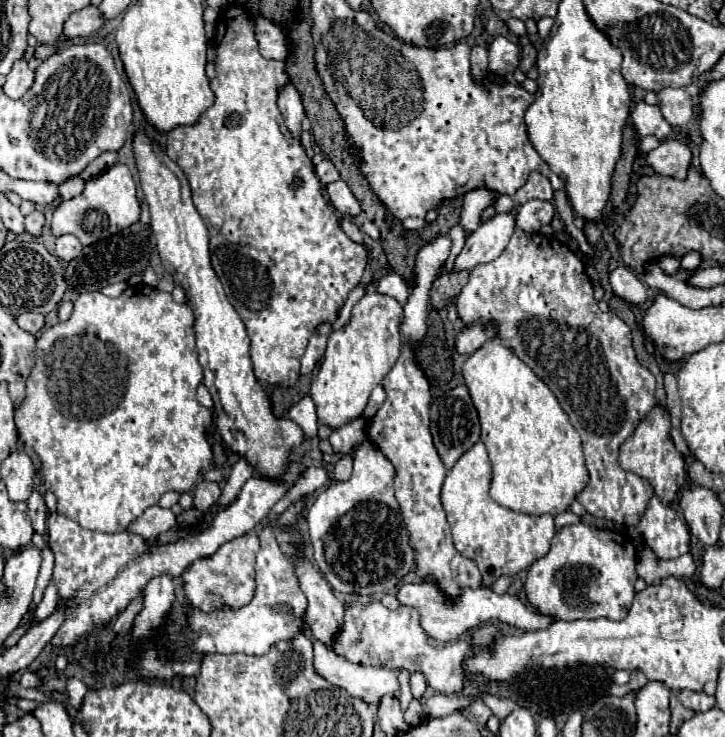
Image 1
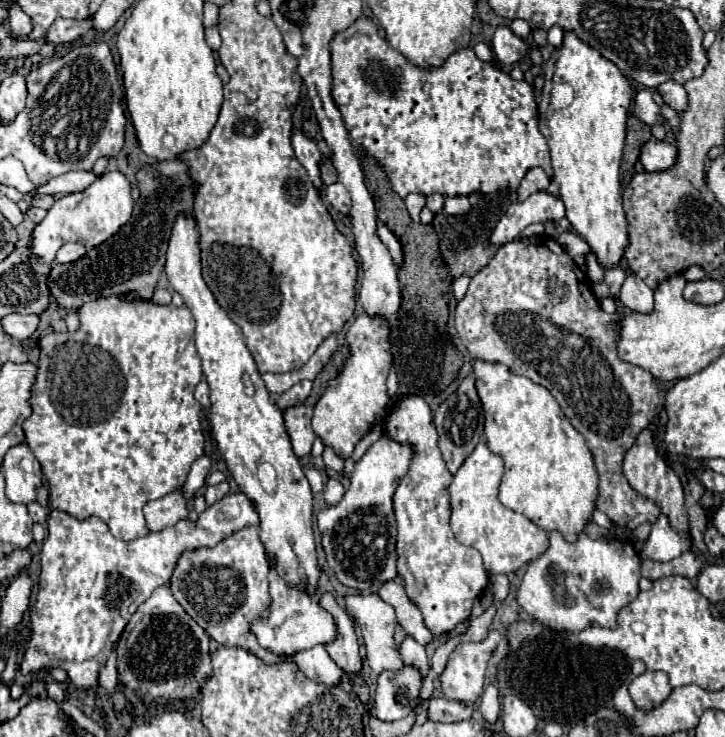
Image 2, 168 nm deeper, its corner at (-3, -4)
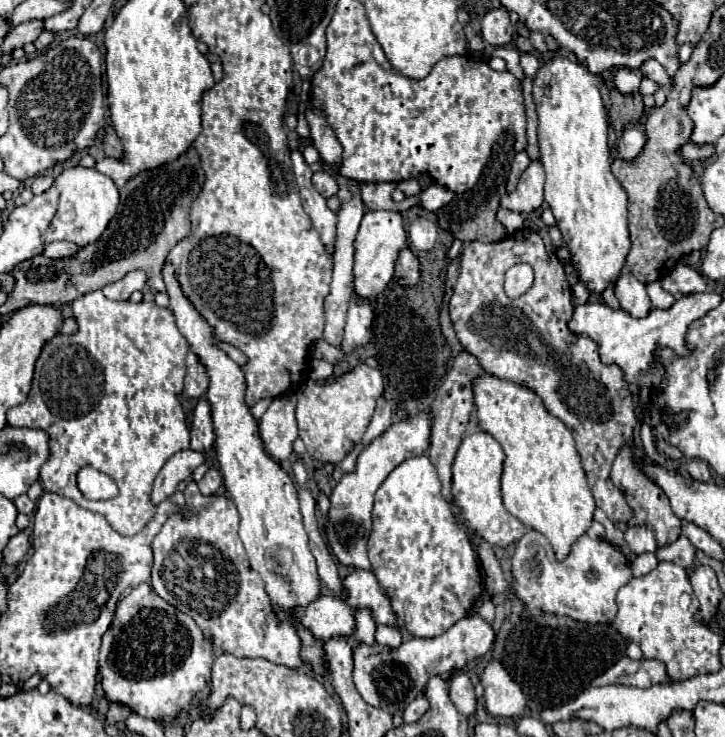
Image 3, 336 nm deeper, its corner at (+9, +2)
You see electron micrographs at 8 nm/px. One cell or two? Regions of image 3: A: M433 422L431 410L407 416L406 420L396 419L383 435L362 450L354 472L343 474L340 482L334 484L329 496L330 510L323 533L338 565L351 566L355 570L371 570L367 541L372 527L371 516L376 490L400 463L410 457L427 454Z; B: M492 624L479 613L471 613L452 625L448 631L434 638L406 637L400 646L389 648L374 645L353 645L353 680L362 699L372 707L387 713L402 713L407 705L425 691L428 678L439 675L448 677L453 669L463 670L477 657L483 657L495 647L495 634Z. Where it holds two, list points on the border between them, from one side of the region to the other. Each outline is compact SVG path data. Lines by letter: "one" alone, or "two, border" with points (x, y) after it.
A: one
B: one

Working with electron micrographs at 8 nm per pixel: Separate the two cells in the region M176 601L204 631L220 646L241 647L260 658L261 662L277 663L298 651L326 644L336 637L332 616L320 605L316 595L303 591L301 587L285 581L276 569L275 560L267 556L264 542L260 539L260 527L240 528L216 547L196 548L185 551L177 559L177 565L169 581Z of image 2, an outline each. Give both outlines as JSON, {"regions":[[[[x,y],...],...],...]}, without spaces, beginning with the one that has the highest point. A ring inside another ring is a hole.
{"regions":[[[[260,527],[240,528],[216,547],[185,551],[169,581],[176,601],[220,646],[241,647],[260,658],[261,662],[277,663],[283,656],[266,651],[250,632],[250,624],[267,617],[271,604],[269,594],[269,557],[260,539]]],[[[269,559],[269,594],[271,604],[267,617],[256,619],[250,624],[250,632],[254,635],[260,647],[276,655],[291,657],[298,651],[326,644],[336,637],[336,627],[332,616],[320,605],[316,595],[303,591],[301,587],[285,581],[276,569],[275,560]]]]}

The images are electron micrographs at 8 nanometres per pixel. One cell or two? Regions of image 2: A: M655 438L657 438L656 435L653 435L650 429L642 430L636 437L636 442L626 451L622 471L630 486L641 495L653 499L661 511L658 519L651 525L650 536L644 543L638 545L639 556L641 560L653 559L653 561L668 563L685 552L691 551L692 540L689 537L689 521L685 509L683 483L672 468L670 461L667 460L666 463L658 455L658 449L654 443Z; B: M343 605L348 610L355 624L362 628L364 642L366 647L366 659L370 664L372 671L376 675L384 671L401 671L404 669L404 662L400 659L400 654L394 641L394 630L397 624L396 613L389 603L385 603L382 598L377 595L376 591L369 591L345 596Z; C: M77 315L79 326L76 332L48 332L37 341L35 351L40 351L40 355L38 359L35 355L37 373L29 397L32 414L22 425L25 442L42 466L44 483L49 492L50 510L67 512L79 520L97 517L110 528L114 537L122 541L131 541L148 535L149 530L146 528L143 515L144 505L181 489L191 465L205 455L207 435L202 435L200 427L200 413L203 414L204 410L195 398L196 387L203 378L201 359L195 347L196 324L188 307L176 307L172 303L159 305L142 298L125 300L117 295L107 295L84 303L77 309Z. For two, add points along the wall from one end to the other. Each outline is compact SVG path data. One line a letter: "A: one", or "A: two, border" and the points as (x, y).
A: two, border (661, 514), (681, 534), (688, 536)
B: one
C: one

